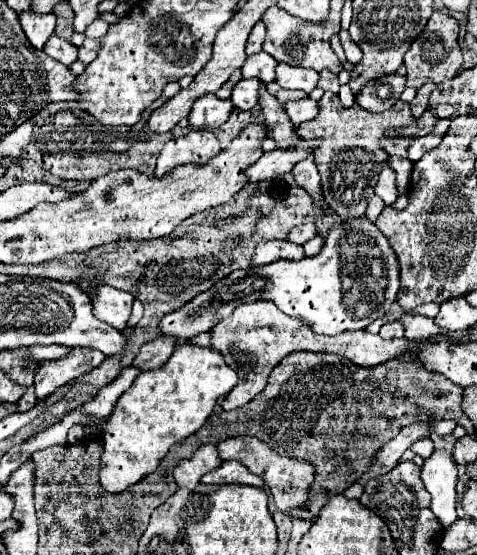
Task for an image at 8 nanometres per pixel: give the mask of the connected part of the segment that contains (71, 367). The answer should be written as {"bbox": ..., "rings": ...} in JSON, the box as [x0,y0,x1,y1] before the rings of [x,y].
{"bbox":[35,348,105,400],"rings":[[[73,348],[69,356],[61,360],[47,360],[41,362],[37,374],[35,374],[35,396],[37,400],[53,394],[59,386],[67,384],[69,380],[75,380],[89,370],[97,368],[105,360],[103,354],[97,350],[79,350]]]}

